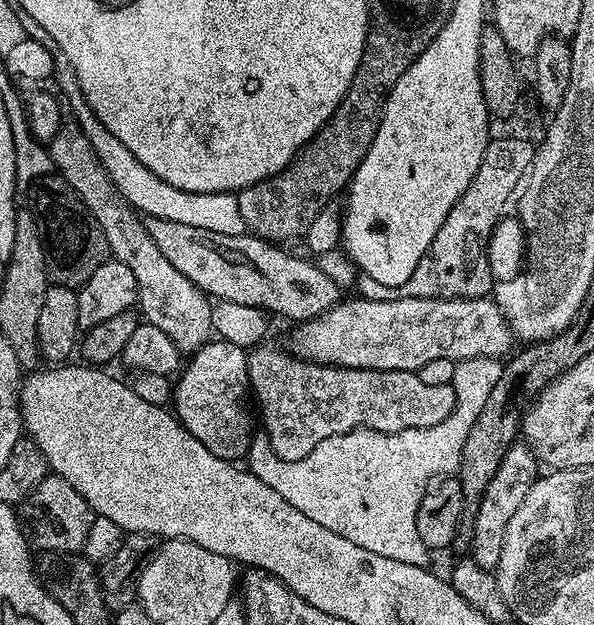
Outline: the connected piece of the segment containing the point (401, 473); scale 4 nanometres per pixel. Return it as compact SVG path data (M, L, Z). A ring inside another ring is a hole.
M456 362L451 382L455 408L449 417L445 417L445 421L428 427L405 429L392 435L366 429L350 431L321 441L321 445L317 445L313 453L301 457L301 461L285 461L272 451L266 438L252 438L249 469L261 477L269 489L277 489L289 505L301 509L305 517L317 521L317 525L325 525L325 529L333 529L333 533L341 533L341 537L354 539L361 549L369 549L369 553L381 553L381 557L393 557L393 561L427 567L433 555L425 541L421 541L421 533L417 533L417 509L421 505L421 497L427 492L427 485L432 479L458 472L469 430L473 429L473 421L481 417L481 409L485 409L485 401L489 401L489 393L493 393L493 385L497 385L502 372L502 367L498 371L463 371L461 364Z

